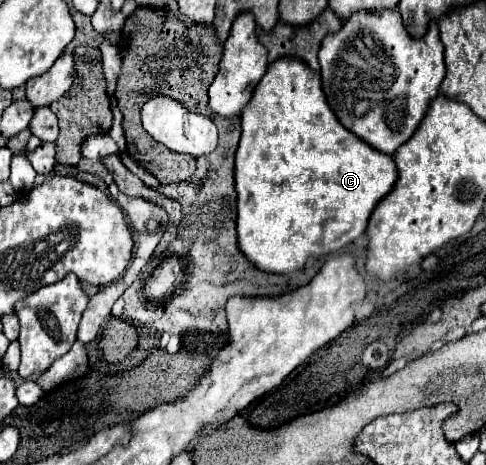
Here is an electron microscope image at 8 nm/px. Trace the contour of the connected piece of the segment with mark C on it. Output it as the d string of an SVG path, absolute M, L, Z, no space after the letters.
M283 57L283 59L275 59L269 67L265 77L259 81L259 85L253 91L253 97L249 99L249 103L243 107L241 113L241 141L239 141L239 149L237 149L237 157L235 157L235 183L237 183L237 233L239 233L239 243L241 243L241 251L245 251L247 259L253 261L253 265L257 269L263 271L271 271L271 273L293 273L295 269L301 269L307 261L307 257L315 255L327 255L327 253L335 253L341 247L345 247L347 243L351 243L355 237L363 235L369 223L369 217L375 209L375 205L393 189L395 181L397 181L397 165L393 155L381 153L377 149L373 149L369 143L361 141L357 135L351 135L349 129L345 129L337 115L333 113L333 109L327 103L327 97L321 89L321 75L319 71L313 71L307 63L303 63L301 59L293 59L293 57Z

